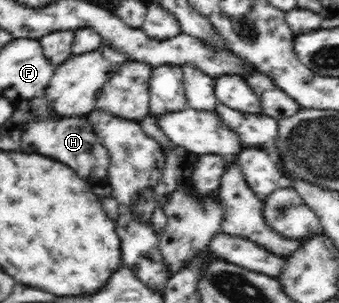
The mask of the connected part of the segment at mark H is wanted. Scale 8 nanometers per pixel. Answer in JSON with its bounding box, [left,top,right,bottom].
[21,118,112,198]

